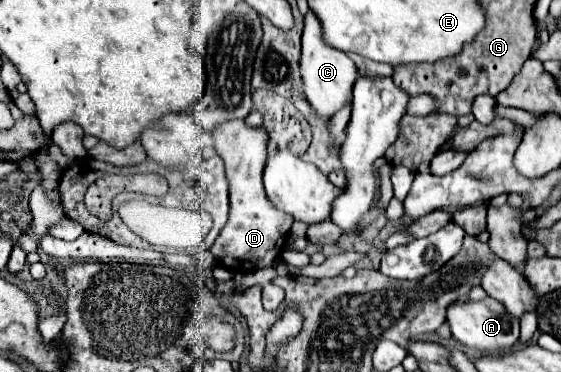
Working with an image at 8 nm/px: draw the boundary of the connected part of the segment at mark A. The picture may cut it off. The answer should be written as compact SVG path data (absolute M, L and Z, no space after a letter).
M485 297L485 307L479 305L481 301L465 299L465 301L451 303L447 307L445 319L451 327L451 335L471 349L481 349L481 351L511 349L519 341L519 319L509 315L509 311L505 311L505 307L497 303L493 297Z

